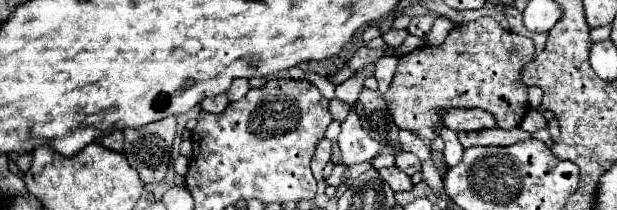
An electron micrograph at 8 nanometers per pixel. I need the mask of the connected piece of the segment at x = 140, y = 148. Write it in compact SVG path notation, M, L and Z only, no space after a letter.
M167 117L137 129L123 131L125 157L139 171L143 183L157 183L165 177L171 159L175 127L175 117Z

